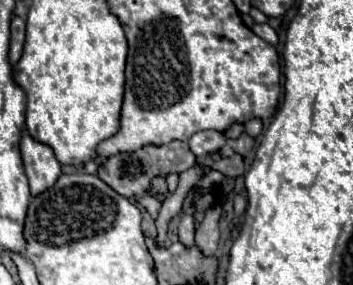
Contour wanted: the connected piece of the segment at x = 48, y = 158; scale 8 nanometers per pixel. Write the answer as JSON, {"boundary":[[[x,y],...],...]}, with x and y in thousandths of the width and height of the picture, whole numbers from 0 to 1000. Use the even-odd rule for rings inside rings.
{"boundary":[[[76,463],[59,484],[59,547],[71,575],[71,611],[82,625],[88,688],[127,674],[173,618],[173,575],[161,568],[150,526],[133,505],[93,491]]]}

